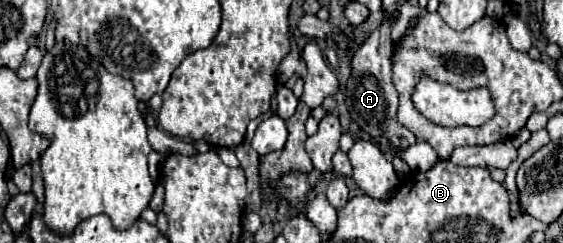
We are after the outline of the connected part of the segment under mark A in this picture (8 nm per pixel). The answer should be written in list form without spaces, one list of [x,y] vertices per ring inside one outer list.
[[[382,23],[374,33],[366,39],[362,47],[354,51],[352,57],[352,75],[346,85],[346,107],[350,111],[352,121],[368,133],[372,139],[384,137],[390,147],[390,159],[398,175],[410,175],[410,167],[404,163],[400,155],[396,155],[396,149],[406,149],[416,143],[416,137],[402,127],[402,123],[396,119],[396,101],[398,91],[392,83],[392,41],[390,41],[390,23]]]

